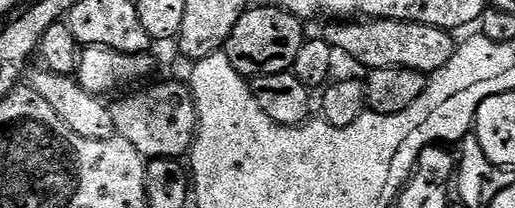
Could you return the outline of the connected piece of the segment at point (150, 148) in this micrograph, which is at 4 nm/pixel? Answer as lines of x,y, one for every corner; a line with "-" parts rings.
170,78
121,97
116,104
110,105
110,109
116,133
133,142
143,157
153,160
186,157
199,131
199,111
195,105
195,96
188,85

